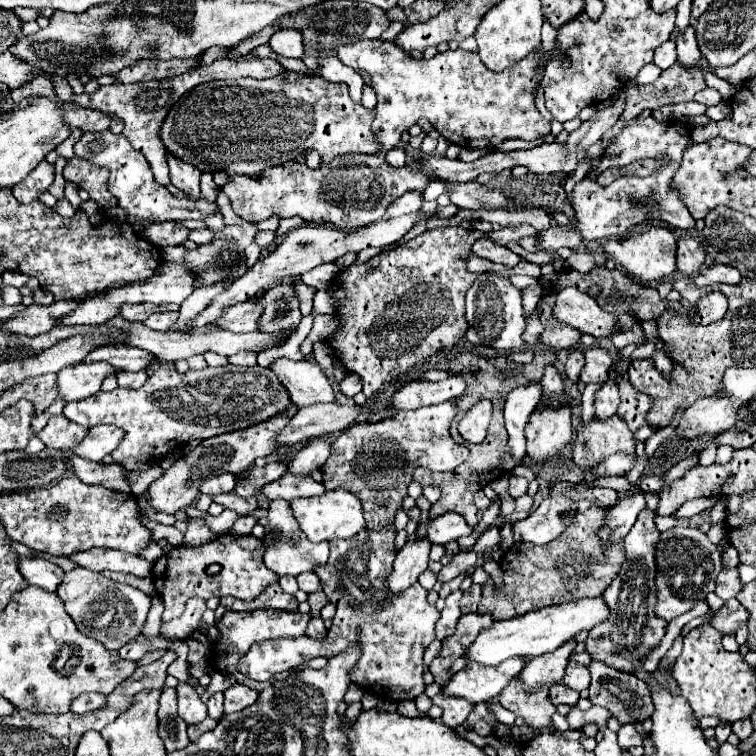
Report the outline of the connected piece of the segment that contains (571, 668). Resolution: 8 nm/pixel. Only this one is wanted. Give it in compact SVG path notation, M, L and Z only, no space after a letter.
M570 660L568 666L566 666L566 674L564 674L562 682L568 684L572 690L582 692L582 690L586 690L590 686L590 672L582 664Z

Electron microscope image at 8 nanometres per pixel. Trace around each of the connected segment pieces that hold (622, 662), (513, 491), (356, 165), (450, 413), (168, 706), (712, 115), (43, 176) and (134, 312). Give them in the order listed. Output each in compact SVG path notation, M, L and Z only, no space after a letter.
M642 510L636 524L624 540L626 562L602 594L610 606L610 618L588 632L586 652L592 660L600 660L620 672L634 672L644 666L648 654L660 644L666 634L666 620L656 616L656 544L660 532L654 524L654 512Z
M512 476L510 486L508 486L508 494L512 498L520 498L522 494L526 494L526 490L528 490L528 482L524 478L520 478L520 476Z
M342 154L336 156L332 164L322 164L316 170L294 162L290 168L266 168L256 178L236 174L230 176L222 190L230 198L234 212L250 222L262 222L272 214L278 214L280 218L302 216L312 224L328 222L340 230L354 230L380 220L380 214L384 214L392 200L418 190L418 184L430 182L432 178L424 170L418 170L418 166L406 164L402 168L394 168L386 164L384 154Z
M444 402L398 412L396 416L378 422L350 426L332 442L330 458L322 468L326 490L342 488L356 494L364 506L368 530L388 530L394 524L396 512L402 508L402 500L408 496L406 488L412 482L412 472L416 468L444 472L454 470L468 458L468 448L452 444L450 438L450 424L456 412L456 402Z
M170 686L162 688L162 696L160 696L160 710L158 710L158 718L160 718L160 738L164 740L164 746L168 752L180 750L188 746L188 736L186 736L186 726L184 720L180 720L178 712L176 712L176 690Z
M722 100L720 104L710 106L710 108L706 110L706 116L708 116L710 120L714 120L714 122L724 120L724 118L728 118L730 114L732 114L732 108L730 108L730 102L726 102L726 100Z
M42 160L20 184L16 184L16 188L12 188L12 192L18 202L28 204L28 202L36 200L42 192L46 192L50 188L52 180L54 180L54 166L48 164L46 160Z
M124 304L124 308L120 308L120 316L124 320L142 322L150 314L154 314L154 312L168 312L168 310L178 310L178 306L176 304L168 304L168 306L156 306L156 304Z

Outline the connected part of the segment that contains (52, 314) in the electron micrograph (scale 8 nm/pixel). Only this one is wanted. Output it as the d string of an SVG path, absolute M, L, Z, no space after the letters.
M56 300L50 306L30 304L24 314L6 320L4 330L22 336L46 334L52 328L56 328L56 320L60 320L60 316L68 316L68 312L76 308L76 304L80 304L80 300Z

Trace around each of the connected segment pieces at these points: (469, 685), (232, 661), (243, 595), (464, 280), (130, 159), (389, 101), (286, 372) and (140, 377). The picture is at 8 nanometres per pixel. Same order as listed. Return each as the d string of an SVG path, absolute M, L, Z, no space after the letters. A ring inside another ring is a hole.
M508 658L498 666L482 666L482 664L468 664L466 668L458 670L450 684L444 688L448 696L462 696L472 704L492 700L498 696L510 680L514 680L526 660L524 658Z
M252 610L252 612L226 612L220 620L218 620L218 630L222 634L222 640L216 642L212 646L212 654L210 660L212 664L222 670L224 674L234 674L234 678L246 686L252 684L252 680L248 680L248 676L244 676L242 672L238 672L236 664L240 664L240 660L248 654L248 648L254 642L264 642L264 640L274 640L274 638L284 638L284 636L304 636L306 626L310 622L310 614L302 614L302 612L280 612L280 610Z
M220 534L212 544L202 544L200 548L184 548L174 546L168 550L158 562L154 562L152 578L156 592L160 594L164 602L164 614L162 622L168 622L184 612L184 604L188 598L212 598L212 596L234 596L240 600L254 600L268 588L268 584L274 584L280 580L276 572L268 570L268 566L262 560L264 556L264 544L262 538L256 538L252 534L248 536L236 536L236 534ZM208 564L220 564L222 572L216 576L208 576L204 570Z
M522 224L520 228L500 228L492 230L488 234L478 230L466 230L462 226L458 228L438 228L432 232L424 232L404 244L400 244L396 250L380 252L376 256L376 268L374 272L368 272L368 266L372 260L354 260L352 266L348 266L344 272L340 272L332 282L334 302L336 302L336 316L342 320L342 328L338 328L334 334L328 336L328 346L332 354L340 360L340 364L362 378L364 394L368 400L376 400L382 388L400 376L412 372L412 370L426 370L430 364L430 358L438 352L450 352L468 330L468 322L464 316L464 298L468 288L474 284L474 280L480 276L478 272L470 272L466 268L468 256L472 256L472 244L474 240L488 238L494 244L506 246L508 242L518 242L520 238L534 236L536 230L530 224ZM400 300L400 312L392 312L392 304Z
M110 130L104 132L85 132L80 140L74 145L74 154L80 158L86 158L98 166L110 168L110 180L108 190L112 196L116 196L118 206L126 212L126 224L132 224L132 228L144 226L146 222L160 222L160 220L204 220L210 214L218 214L220 208L216 202L208 200L190 200L190 198L176 198L172 196L164 186L156 184L150 164L146 162L144 154L134 150L124 136L116 136ZM95 141L104 144L102 152L92 153L90 144Z
M360 40L332 52L346 66L366 70L372 78L372 88L378 96L372 134L380 144L380 152L396 148L402 132L420 118L426 118L448 142L460 148L472 148L472 140L486 138L490 146L496 146L508 138L536 140L551 132L551 122L540 116L534 104L534 90L538 86L538 64L546 64L554 50L546 54L534 50L530 56L498 74L490 72L476 52L464 52L460 48L440 52L432 60L414 60L394 42L382 40Z
M278 358L276 362L272 362L270 368L282 380L290 394L292 404L296 404L298 408L310 404L336 402L336 392L316 362L312 360L294 362L288 358Z
M154 358L152 364L148 364L148 368L142 368L140 372L118 372L118 376L116 376L118 378L118 386L120 388L140 388L146 382L148 372L156 362L158 362L158 358Z

